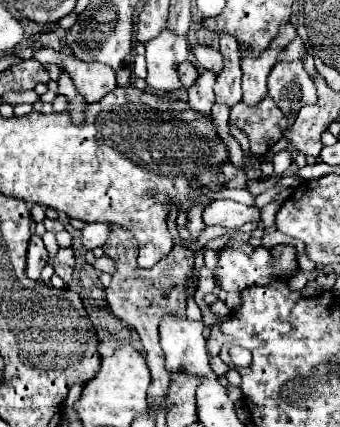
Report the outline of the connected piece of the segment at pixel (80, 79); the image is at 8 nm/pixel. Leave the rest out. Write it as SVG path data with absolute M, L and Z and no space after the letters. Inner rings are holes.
M40 48L34 54L34 58L38 62L54 62L60 68L64 68L64 72L68 72L76 90L84 96L86 102L98 102L104 94L116 88L116 74L106 64L100 62L88 64L76 60L76 56L72 54L64 54L52 48Z

